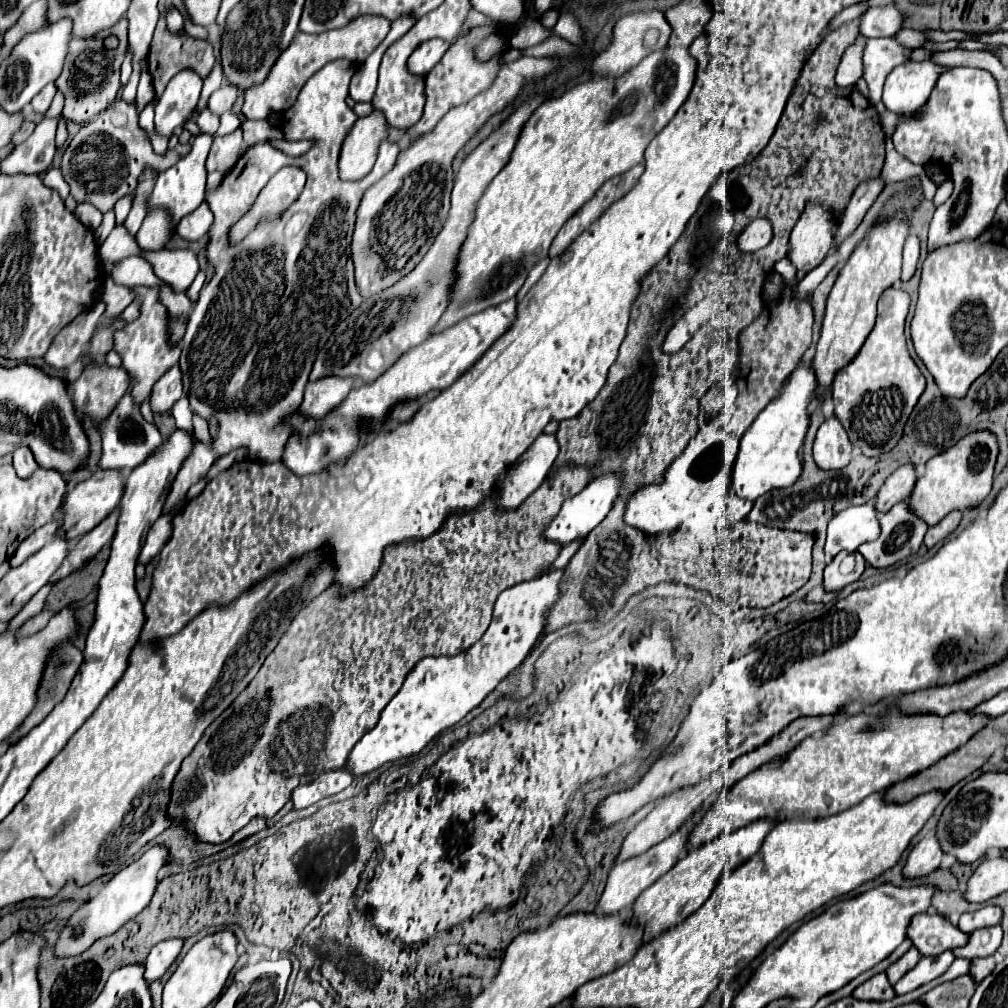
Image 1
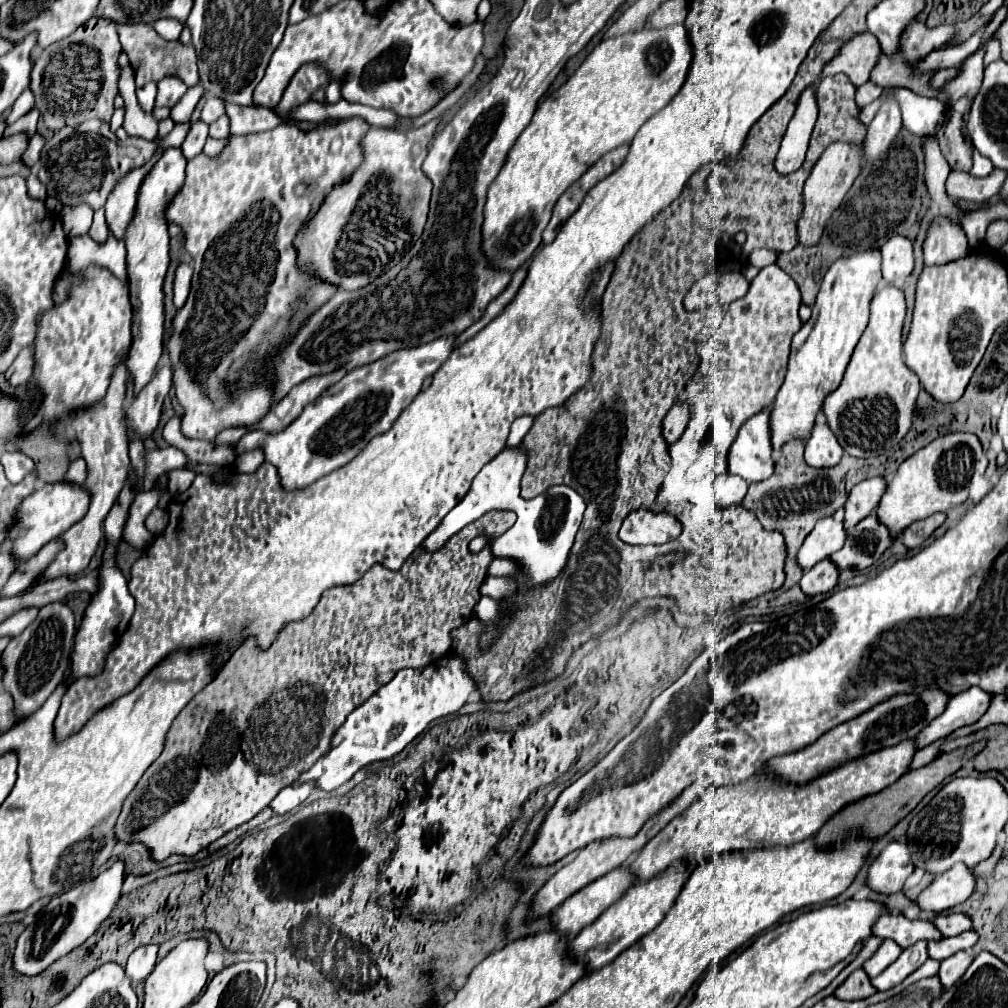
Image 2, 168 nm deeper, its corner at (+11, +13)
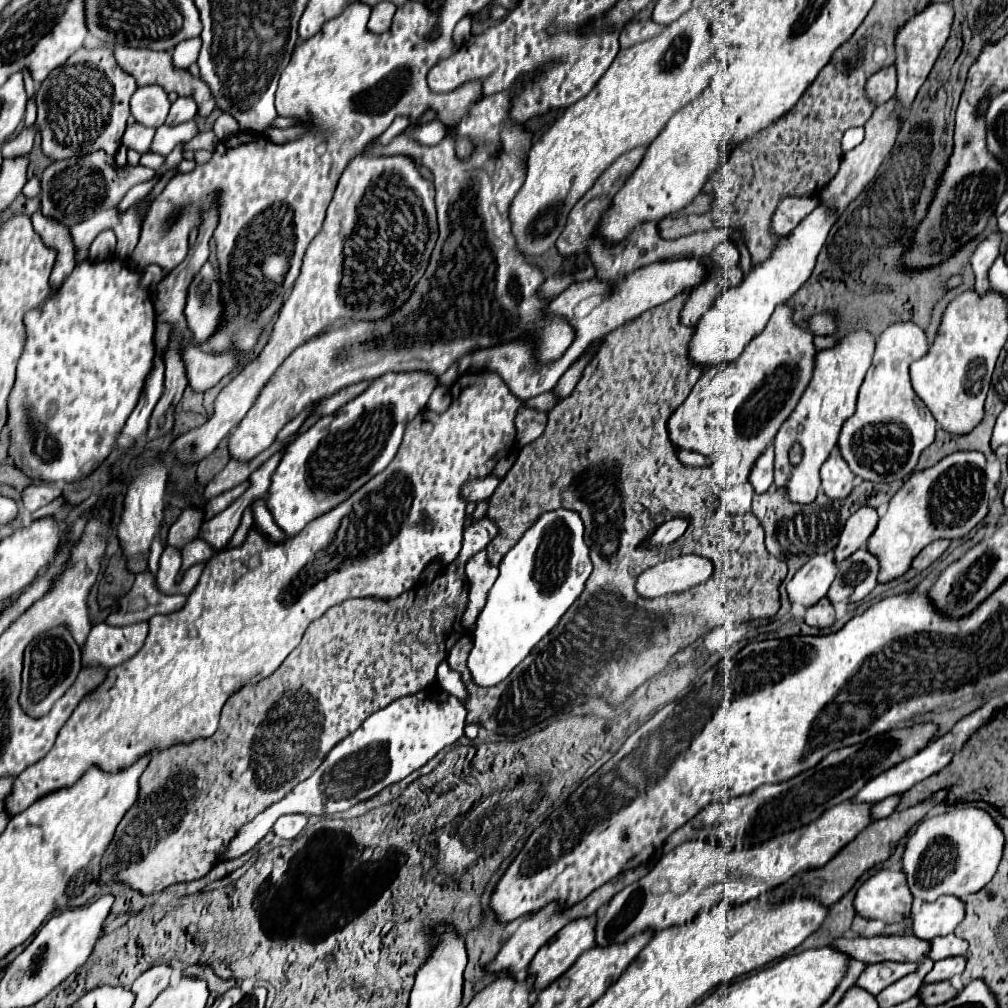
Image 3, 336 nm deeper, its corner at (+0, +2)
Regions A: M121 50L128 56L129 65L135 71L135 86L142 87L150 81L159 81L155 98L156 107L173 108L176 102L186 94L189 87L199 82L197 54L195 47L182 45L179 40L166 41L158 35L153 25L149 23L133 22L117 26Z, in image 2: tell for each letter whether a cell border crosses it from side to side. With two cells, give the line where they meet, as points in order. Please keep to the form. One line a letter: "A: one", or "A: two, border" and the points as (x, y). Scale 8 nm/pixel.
A: two, border (160, 81), (167, 74), (175, 74), (188, 87)

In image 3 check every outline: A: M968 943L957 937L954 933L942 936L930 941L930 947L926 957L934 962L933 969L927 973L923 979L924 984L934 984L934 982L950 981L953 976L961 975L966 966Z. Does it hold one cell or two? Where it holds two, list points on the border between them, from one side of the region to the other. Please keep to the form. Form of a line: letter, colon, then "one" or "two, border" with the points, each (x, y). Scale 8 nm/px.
A: two, border (965, 957), (963, 955), (951, 956), (934, 963)

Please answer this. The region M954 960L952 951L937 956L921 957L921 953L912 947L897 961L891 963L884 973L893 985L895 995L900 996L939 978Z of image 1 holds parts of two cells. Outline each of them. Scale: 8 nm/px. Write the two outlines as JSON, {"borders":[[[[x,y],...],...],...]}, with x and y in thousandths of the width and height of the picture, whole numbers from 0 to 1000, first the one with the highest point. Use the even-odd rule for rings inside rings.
{"borders":[[[[905,939],[899,946],[896,946],[896,948],[887,955],[884,955],[884,958],[880,960],[877,964],[880,967],[880,972],[882,972],[884,977],[888,977],[899,964],[902,964],[904,960],[910,957],[914,950],[914,945],[909,943],[908,939]]],[[[938,943],[930,948],[915,949],[908,959],[899,964],[891,974],[886,977],[888,987],[901,986],[909,980],[932,970],[934,966],[939,963],[947,950],[944,943]]]]}

